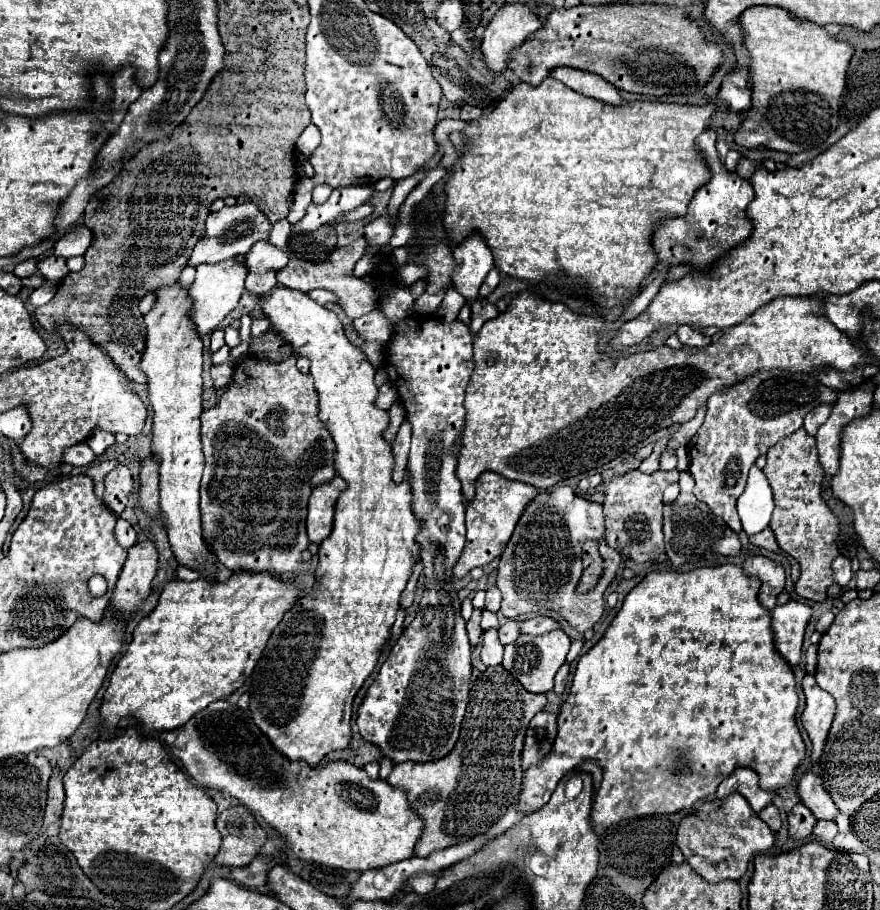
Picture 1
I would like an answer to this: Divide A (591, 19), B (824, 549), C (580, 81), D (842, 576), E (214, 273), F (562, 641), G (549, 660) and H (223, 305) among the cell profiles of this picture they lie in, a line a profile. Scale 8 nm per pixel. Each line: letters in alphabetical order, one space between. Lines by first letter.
A
B
C
D
E H
F G

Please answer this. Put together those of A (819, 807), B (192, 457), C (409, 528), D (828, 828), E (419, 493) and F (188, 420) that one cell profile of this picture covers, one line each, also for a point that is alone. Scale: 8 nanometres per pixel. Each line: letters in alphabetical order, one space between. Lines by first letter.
A
B F
C
D
E

